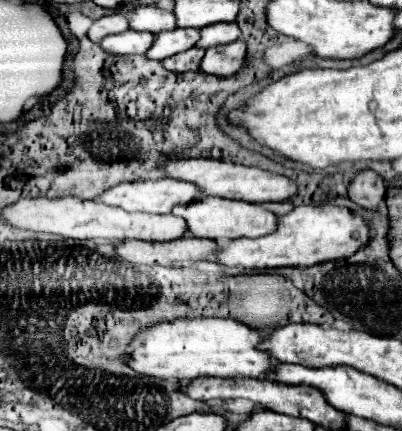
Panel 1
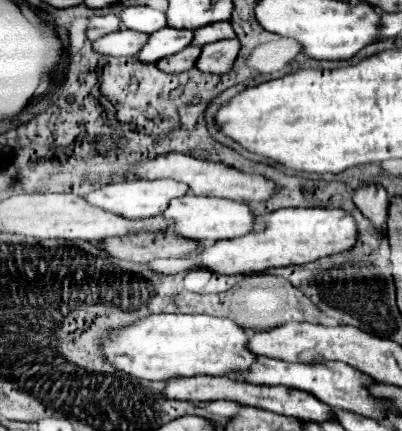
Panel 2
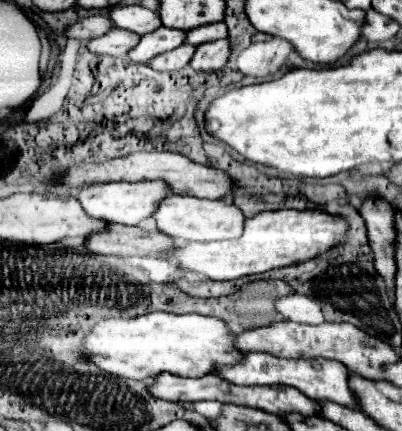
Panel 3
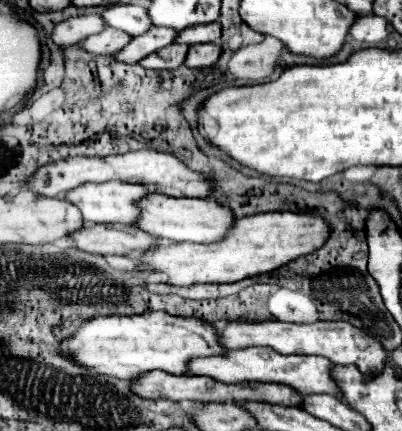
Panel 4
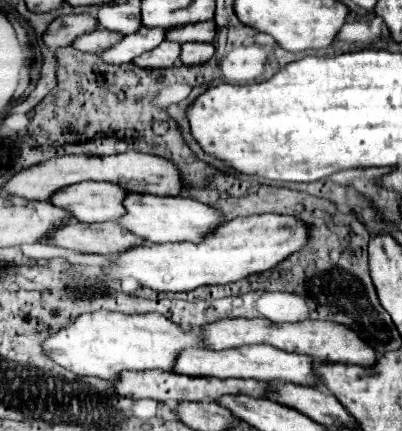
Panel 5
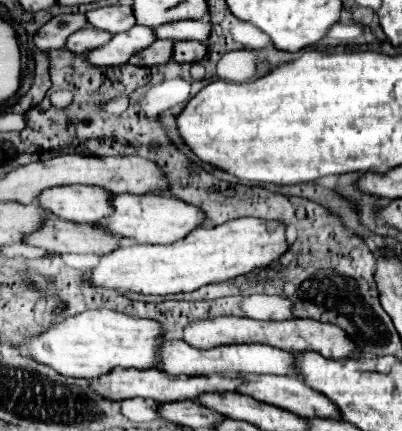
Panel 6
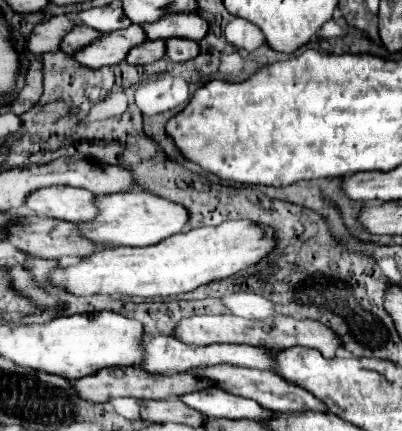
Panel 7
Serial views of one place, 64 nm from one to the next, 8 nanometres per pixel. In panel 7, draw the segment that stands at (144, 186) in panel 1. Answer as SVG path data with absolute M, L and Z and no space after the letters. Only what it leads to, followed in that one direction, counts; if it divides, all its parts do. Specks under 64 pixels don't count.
M46 186L46 188L38 188L36 192L32 192L30 196L26 196L26 206L36 212L38 216L52 216L64 222L86 222L92 220L96 216L96 208L92 204L94 194L84 190L84 188L72 188L72 186Z

